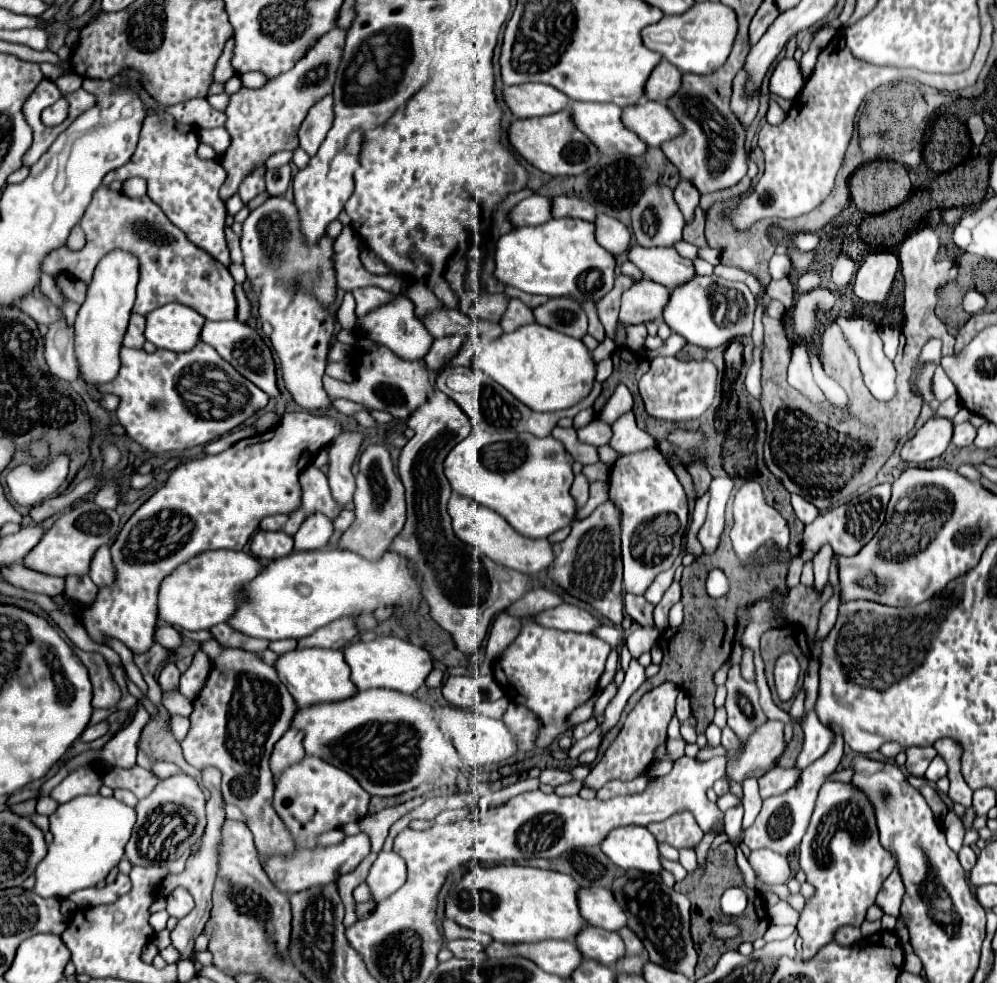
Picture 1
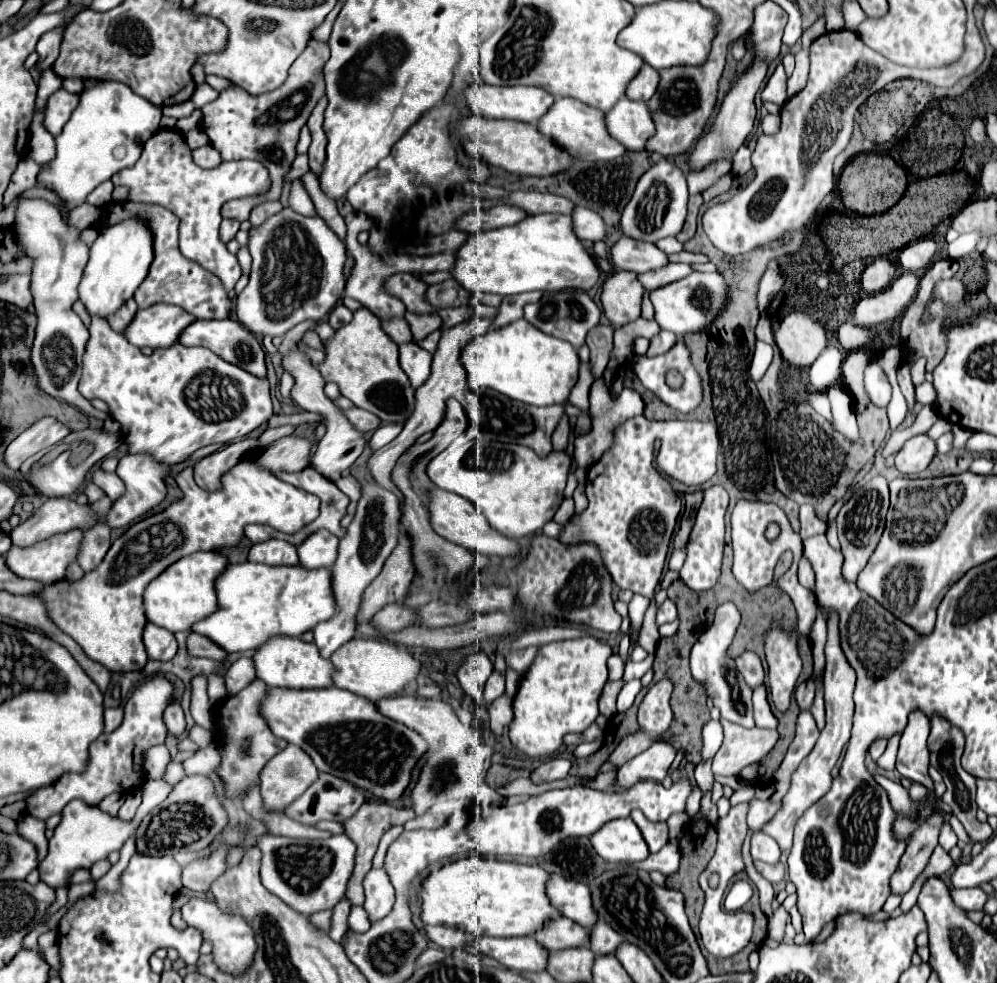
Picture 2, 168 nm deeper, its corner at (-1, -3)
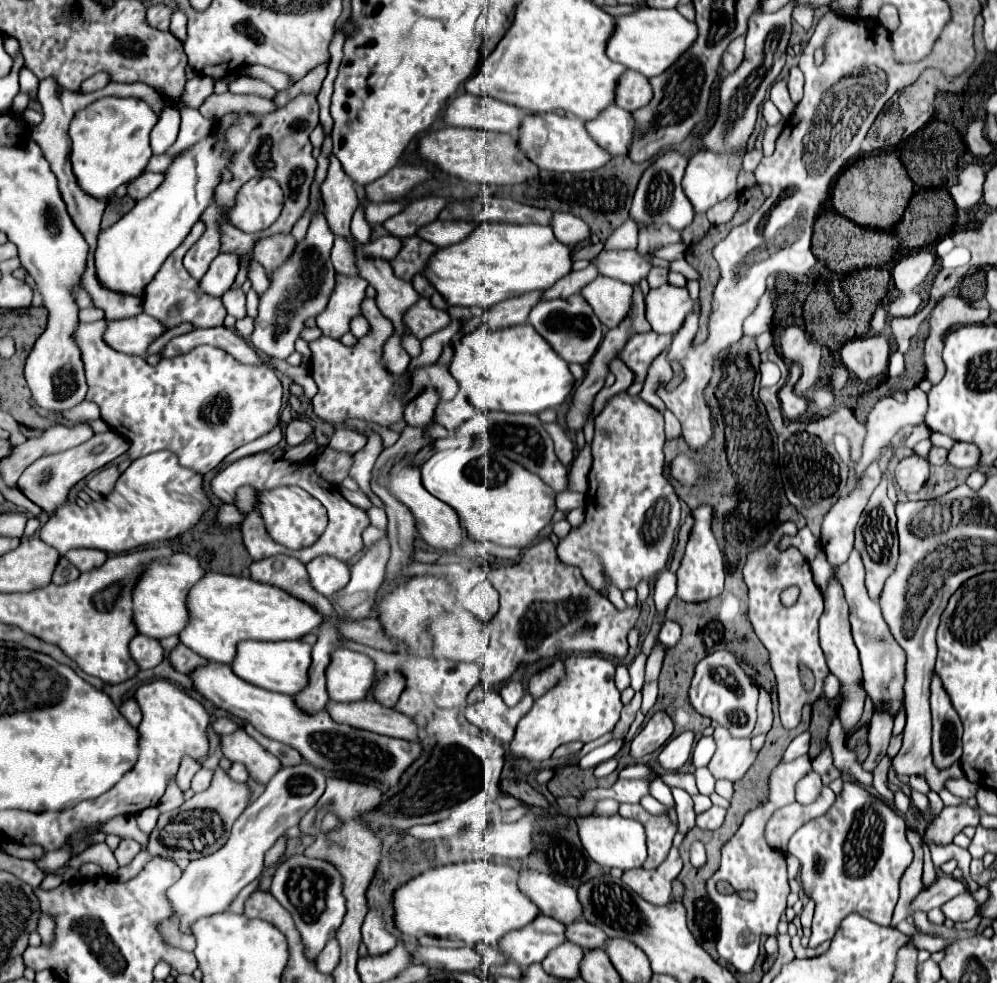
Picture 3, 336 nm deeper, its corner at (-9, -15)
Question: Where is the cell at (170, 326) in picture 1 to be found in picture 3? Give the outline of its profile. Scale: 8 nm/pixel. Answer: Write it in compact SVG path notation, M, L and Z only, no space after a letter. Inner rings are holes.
M137 314L133 318L123 318L123 320L105 320L105 322L107 322L103 334L105 344L123 354L143 356L149 344L165 332L161 322L153 320L147 314Z

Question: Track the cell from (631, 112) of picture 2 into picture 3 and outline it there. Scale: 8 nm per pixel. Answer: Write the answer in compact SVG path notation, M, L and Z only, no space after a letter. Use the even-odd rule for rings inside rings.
M611 104L595 120L585 122L585 128L589 136L593 136L593 140L611 156L623 156L629 152L633 118L627 110Z

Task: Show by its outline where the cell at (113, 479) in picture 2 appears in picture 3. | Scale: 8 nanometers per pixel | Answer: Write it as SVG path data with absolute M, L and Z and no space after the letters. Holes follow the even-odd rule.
M107 464L107 466L103 466L101 470L97 470L97 472L89 478L87 486L89 486L91 490L95 490L97 494L107 496L107 494L113 490L117 478L119 478L117 466L115 466L115 464Z

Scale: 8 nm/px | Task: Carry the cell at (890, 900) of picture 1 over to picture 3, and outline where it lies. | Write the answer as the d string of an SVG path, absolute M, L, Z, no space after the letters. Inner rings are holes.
M963 802L959 806L943 808L935 822L925 830L925 842L933 840L939 846L947 846L953 842L953 836L969 824L979 824L979 806L969 806Z

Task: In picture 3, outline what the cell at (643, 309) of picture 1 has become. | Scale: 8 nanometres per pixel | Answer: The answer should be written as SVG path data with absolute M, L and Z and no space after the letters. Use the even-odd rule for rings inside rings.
M597 276L593 282L581 288L579 294L589 302L603 326L615 328L625 318L625 312L629 312L633 288L621 280Z

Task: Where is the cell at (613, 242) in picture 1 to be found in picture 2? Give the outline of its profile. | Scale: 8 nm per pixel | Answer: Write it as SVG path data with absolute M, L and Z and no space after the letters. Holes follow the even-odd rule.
M577 206L573 210L571 218L573 218L573 224L575 224L573 230L577 230L577 236L581 240L589 240L589 242L597 242L597 240L605 242L607 240L607 226L597 212Z

